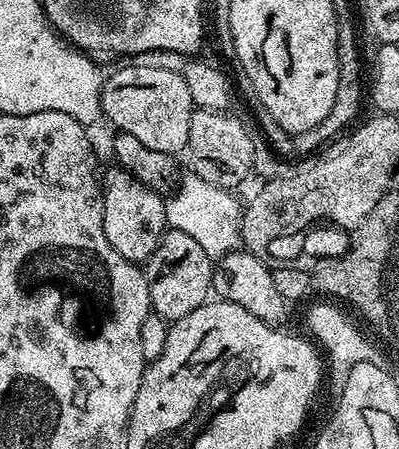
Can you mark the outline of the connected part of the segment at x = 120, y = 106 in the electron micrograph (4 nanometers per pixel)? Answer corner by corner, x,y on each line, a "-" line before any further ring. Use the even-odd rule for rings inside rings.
131,63
117,73
108,73
104,78
104,86
100,89
100,112
121,133
134,135
143,147
150,151
160,151
171,155
183,154
188,148
190,139
190,119
194,112
194,104
186,79
175,68
146,67

